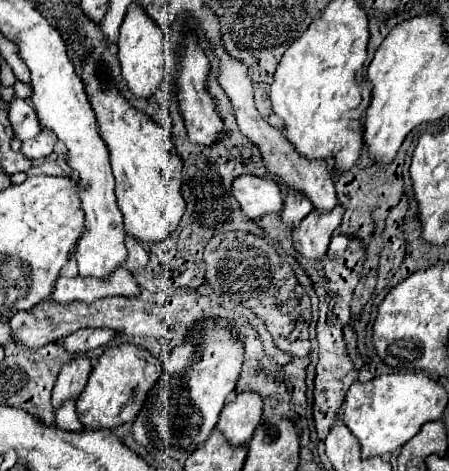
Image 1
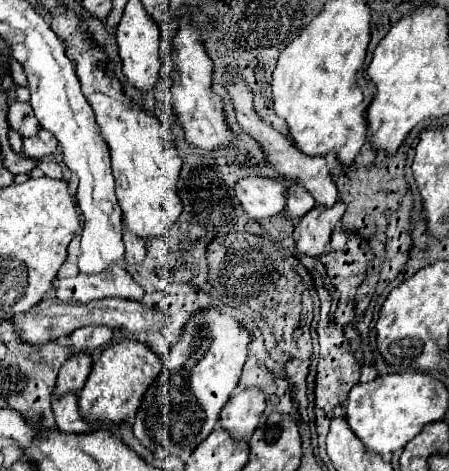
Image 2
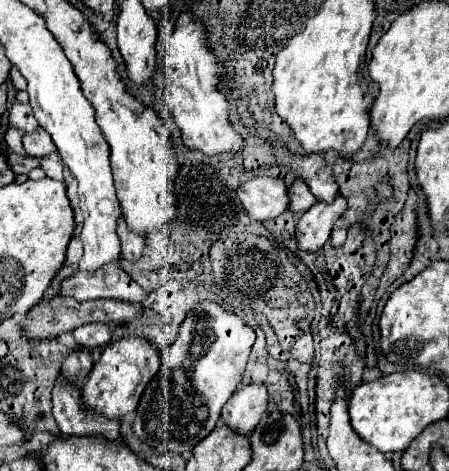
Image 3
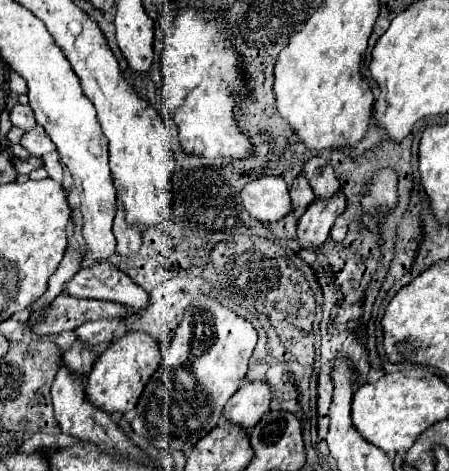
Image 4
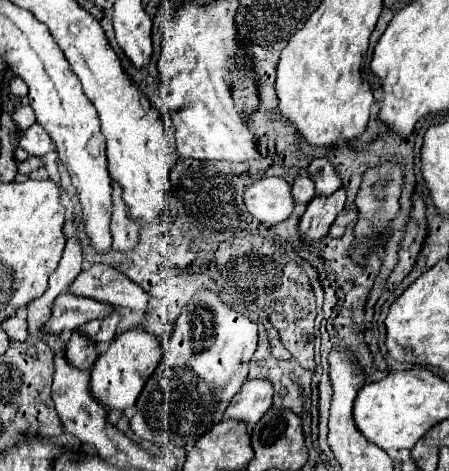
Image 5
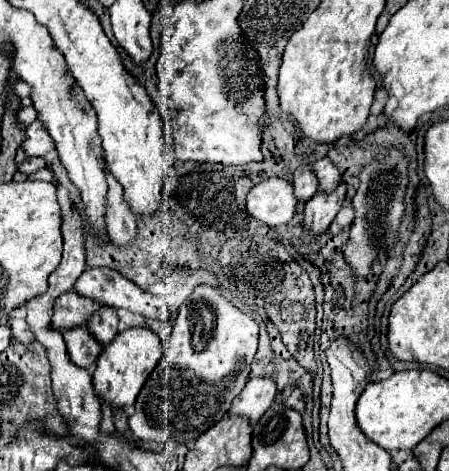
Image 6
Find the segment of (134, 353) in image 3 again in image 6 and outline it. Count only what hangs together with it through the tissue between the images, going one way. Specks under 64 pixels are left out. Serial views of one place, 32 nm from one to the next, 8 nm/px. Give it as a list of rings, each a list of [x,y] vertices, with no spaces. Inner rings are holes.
[[[138,326],[116,334],[116,338],[104,348],[104,352],[96,360],[96,370],[92,372],[94,392],[100,396],[102,402],[108,402],[116,410],[132,406],[146,378],[154,372],[156,364],[160,362],[162,354],[164,354],[162,340],[158,338],[156,332],[148,328]]]

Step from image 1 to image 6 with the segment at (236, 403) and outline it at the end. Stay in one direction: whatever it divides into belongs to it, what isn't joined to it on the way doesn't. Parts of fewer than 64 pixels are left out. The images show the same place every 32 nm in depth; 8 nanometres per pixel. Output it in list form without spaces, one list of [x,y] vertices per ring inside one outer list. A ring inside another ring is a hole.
[[[250,378],[232,402],[228,414],[232,416],[244,416],[250,424],[256,424],[262,414],[272,406],[276,394],[276,384],[272,378]]]

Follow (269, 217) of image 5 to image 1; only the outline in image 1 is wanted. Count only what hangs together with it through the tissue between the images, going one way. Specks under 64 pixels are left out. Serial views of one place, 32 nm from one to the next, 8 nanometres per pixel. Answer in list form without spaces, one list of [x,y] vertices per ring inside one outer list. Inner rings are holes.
[[[252,174],[238,176],[238,180],[232,182],[232,194],[242,208],[242,214],[250,220],[268,212],[280,212],[284,204],[278,182]]]

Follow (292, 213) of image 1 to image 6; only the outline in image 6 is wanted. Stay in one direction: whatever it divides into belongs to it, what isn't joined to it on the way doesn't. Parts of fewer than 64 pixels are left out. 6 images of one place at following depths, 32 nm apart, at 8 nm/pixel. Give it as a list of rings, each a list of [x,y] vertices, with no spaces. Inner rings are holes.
[[[300,166],[296,172],[294,172],[294,196],[298,202],[306,202],[310,200],[316,192],[318,192],[318,186],[316,186],[316,178],[312,174],[312,168],[310,166]]]

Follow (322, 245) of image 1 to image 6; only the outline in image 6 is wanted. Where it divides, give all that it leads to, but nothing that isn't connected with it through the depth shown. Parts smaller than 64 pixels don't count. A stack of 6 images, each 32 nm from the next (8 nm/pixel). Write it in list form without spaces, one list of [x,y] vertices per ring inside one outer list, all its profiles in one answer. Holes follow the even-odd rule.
[[[340,184],[334,192],[330,194],[324,194],[324,192],[318,192],[314,194],[304,206],[304,220],[302,220],[302,228],[306,232],[310,232],[312,236],[318,236],[318,234],[324,234],[328,230],[328,226],[332,224],[332,220],[336,218],[338,210],[342,208],[344,204],[344,198],[346,198],[346,186]]]

